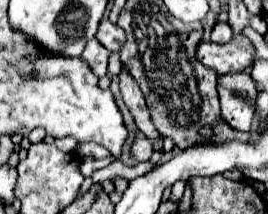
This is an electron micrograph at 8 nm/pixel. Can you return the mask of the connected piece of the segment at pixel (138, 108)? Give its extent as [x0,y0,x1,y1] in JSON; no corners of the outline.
[120,72,164,152]

